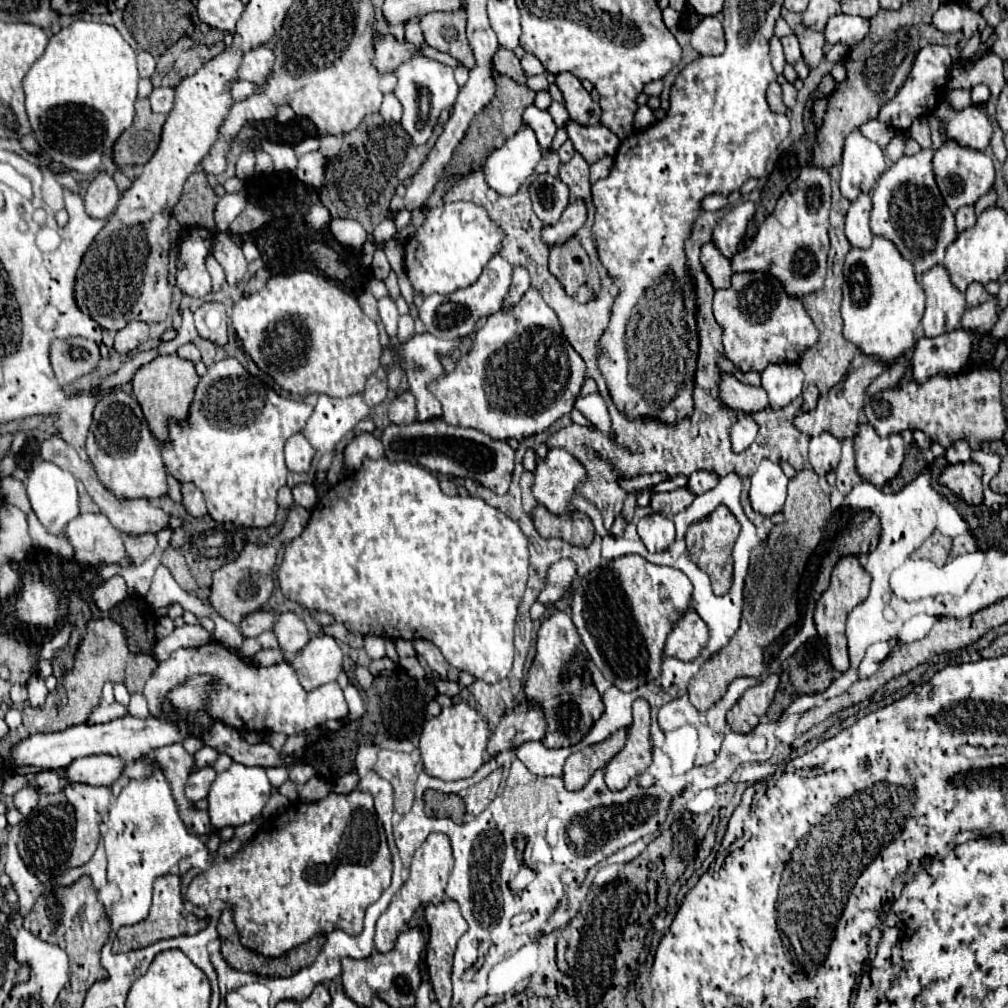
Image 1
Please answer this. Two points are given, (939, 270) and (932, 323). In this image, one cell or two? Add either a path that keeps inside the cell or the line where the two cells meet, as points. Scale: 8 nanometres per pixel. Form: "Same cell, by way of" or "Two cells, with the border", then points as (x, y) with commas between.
Same cell, by way of (930, 322)

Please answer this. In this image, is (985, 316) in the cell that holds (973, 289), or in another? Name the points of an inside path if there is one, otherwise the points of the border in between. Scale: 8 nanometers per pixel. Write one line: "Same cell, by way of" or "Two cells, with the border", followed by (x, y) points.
Two cells, with the border (966, 307), (974, 308), (980, 306), (981, 304), (984, 304), (990, 298), (990, 296)

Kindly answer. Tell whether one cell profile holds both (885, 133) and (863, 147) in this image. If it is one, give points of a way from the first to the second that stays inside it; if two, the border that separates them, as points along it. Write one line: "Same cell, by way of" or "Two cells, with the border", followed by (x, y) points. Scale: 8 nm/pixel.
Two cells, with the border (859, 129), (867, 138), (869, 138), (869, 140), (876, 142), (882, 149), (884, 149)

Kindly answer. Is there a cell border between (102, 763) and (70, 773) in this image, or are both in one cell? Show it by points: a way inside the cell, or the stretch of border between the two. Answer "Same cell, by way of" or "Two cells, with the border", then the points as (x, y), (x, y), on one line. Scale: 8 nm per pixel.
Same cell, by way of (86, 767)

